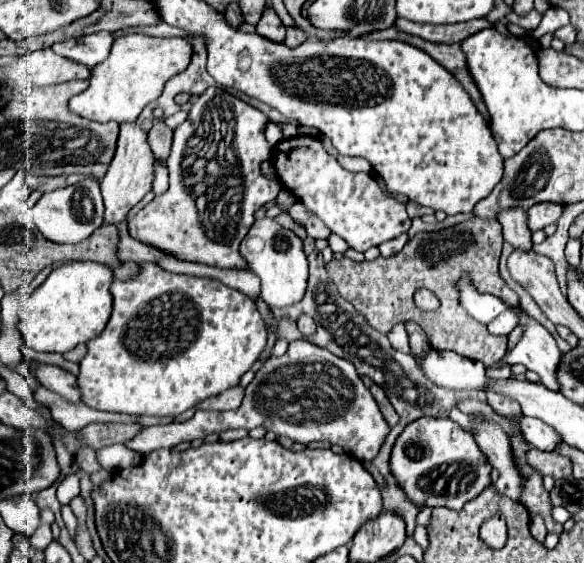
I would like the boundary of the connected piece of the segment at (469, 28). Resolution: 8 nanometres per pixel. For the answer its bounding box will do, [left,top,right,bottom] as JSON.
[395,19,491,45]

